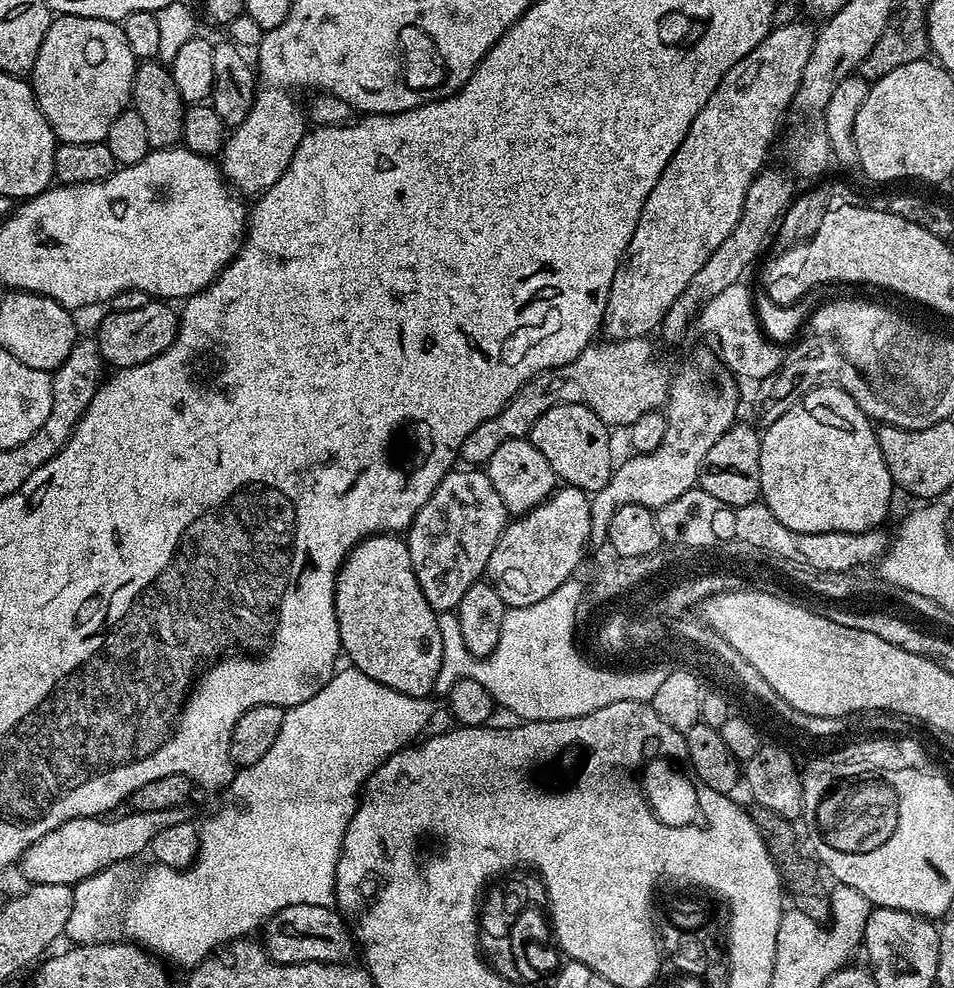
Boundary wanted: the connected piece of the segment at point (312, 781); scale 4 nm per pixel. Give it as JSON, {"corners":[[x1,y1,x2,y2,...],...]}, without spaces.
{"corners":[[351,666,341,667,333,672,332,677,314,694,314,698,306,698,306,702,296,704,293,708,285,711,282,718,282,728,278,730,278,736,258,758,248,768,241,768,232,777,228,783,226,791,223,793,224,805,209,818,203,825,198,828,200,837,200,849,196,851,196,858,192,862,191,868,171,868,161,864,149,863,149,868,137,878,132,872,123,872,125,869,120,866,104,868,98,874,90,878,81,880,74,888,74,910,70,910,70,918,64,927,64,936,67,937,73,945,77,944,103,944,111,941,121,932,125,941,139,945,147,949,153,956,169,965,177,964,183,970,191,970,203,960,208,959,213,950,221,946,227,946,233,940,248,938,253,935,252,931,259,929,268,917,274,915,278,910,286,906,295,904,309,904,310,906,333,907,336,903,336,867,338,858,342,850,342,842,346,834,346,826,350,818,354,818,356,805,362,795,362,789,373,774,378,770,380,764,385,764,387,760,399,752,401,748,407,748,413,743,412,740,428,724,428,719,432,716,432,700,422,696,407,696,398,690,390,690,390,686,382,686,382,682,374,682,374,678,366,678,357,668]]}

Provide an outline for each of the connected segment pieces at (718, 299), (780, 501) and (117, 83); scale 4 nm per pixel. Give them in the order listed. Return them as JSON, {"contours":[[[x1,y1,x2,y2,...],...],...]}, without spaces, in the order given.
{"contours":[[[741,282,729,286,727,290,722,290,722,294,706,301,698,313,698,328,700,324,700,332,708,343,705,345,716,353,727,371,759,382,775,376,782,363,782,352,765,336,756,314,754,292,746,285]],[[829,386,807,392,778,422,767,425,760,438,762,502,790,530,799,532,871,532,881,527,892,504,894,485,882,458,873,421,846,394]],[[57,15,46,30,46,38,42,38,40,58,34,62,30,73,32,92,46,122,50,122,57,141,61,144,105,143,114,118,118,118,118,114,122,114,132,103,132,87,137,63,136,56,130,50,130,42,126,42,124,29,117,21]]]}

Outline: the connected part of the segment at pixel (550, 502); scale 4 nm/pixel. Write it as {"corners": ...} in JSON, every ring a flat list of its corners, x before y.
{"corners":[[560,486,544,503,511,521,510,526,505,528,504,533,498,538,498,546,494,546,494,554,490,554,486,573,488,583,498,590,505,606,508,608,531,606,577,575,576,567,584,556,584,543,587,545,592,535,591,509,592,501,589,493,578,488]]}

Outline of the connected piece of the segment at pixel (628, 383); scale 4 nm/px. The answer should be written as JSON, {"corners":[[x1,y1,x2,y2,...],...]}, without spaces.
{"corners":[[642,336,625,340,608,340,603,342,604,344,593,342,586,350,582,350,582,354,578,354,578,358,574,358,574,362,570,362,566,366,551,368,550,371,543,372,532,380,527,380,518,390,518,394,514,394,514,398,510,398,510,402,499,414,482,422,478,426,478,430,469,434,466,442,460,448,459,459,465,460,468,463,465,465,468,466,487,465,490,454,494,454,494,450,498,450,498,446,502,446,502,442,527,438,534,422,538,422,538,418,542,418,542,414,546,414,546,410,550,410,554,406,563,404,586,406,590,410,594,410,594,414,598,414,598,418,602,418,602,422,612,430,627,429,629,424,638,422,638,418,642,418,642,414,650,414,663,409,668,402,670,371,668,372,667,362,662,357,656,356,656,348,651,344,652,342,651,339]]}

